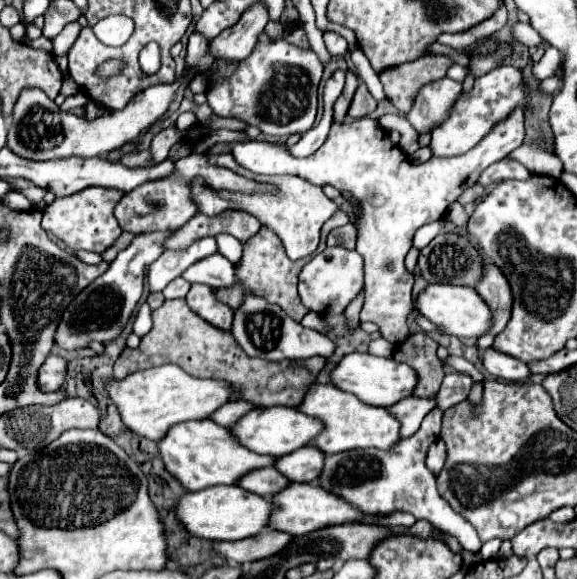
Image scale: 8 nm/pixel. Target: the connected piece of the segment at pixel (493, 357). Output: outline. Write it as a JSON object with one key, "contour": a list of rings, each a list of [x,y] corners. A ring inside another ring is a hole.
{"contour":[[[486,349],[482,363],[488,373],[492,373],[496,379],[502,379],[508,383],[522,383],[522,381],[528,381],[532,375],[526,363],[522,363],[514,357],[508,357],[504,353],[498,353],[494,349]]]}

